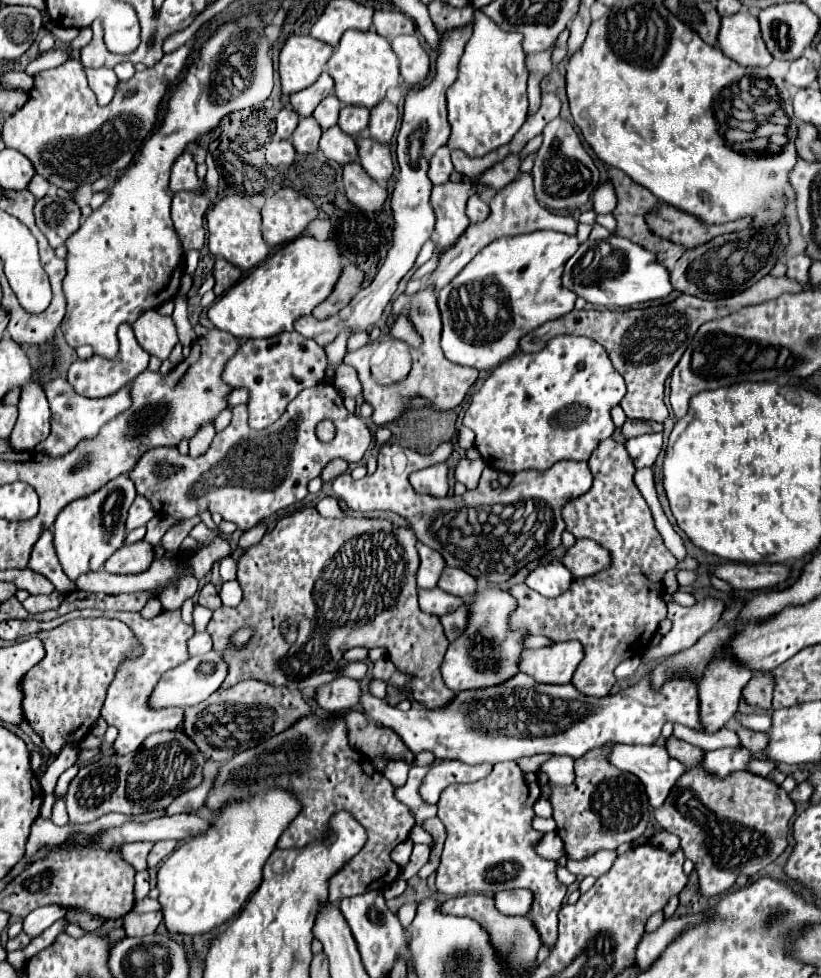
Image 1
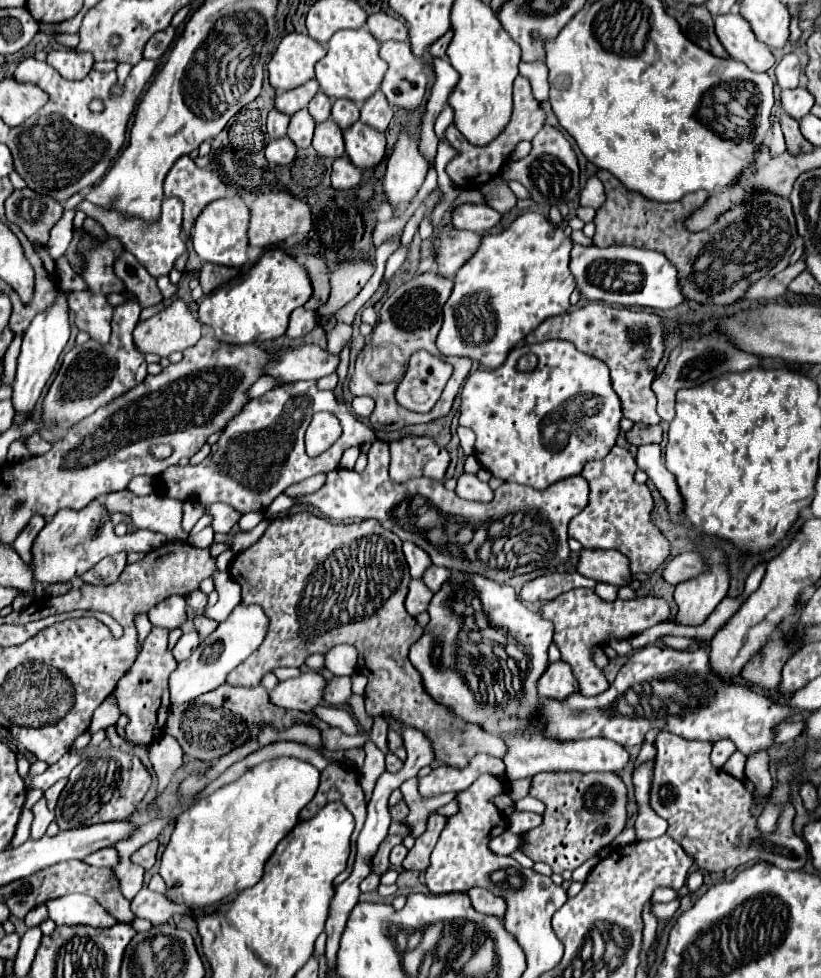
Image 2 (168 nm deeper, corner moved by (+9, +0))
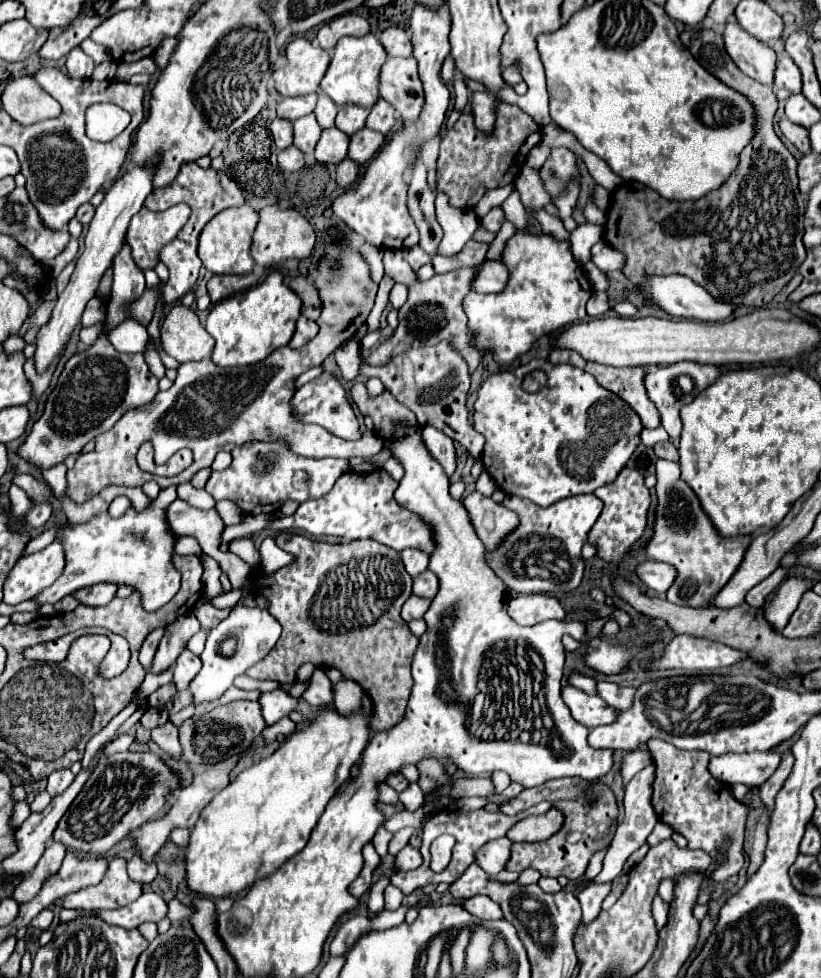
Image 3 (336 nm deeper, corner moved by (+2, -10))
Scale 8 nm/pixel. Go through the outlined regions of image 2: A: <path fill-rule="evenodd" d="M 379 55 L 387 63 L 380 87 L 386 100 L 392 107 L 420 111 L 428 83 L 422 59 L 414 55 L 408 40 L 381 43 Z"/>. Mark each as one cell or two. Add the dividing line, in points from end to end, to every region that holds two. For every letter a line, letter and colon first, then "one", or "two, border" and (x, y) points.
A: one

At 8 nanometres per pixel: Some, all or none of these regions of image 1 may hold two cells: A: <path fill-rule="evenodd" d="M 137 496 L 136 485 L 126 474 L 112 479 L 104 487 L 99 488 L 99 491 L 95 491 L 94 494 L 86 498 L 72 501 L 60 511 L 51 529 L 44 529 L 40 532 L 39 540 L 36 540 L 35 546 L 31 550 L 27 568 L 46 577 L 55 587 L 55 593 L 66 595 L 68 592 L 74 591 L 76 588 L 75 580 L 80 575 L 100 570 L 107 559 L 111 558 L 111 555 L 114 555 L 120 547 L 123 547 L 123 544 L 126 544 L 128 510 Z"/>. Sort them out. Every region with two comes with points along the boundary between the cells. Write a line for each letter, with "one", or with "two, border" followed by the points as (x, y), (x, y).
A: two, border (51, 529), (55, 557), (63, 572), (74, 582)

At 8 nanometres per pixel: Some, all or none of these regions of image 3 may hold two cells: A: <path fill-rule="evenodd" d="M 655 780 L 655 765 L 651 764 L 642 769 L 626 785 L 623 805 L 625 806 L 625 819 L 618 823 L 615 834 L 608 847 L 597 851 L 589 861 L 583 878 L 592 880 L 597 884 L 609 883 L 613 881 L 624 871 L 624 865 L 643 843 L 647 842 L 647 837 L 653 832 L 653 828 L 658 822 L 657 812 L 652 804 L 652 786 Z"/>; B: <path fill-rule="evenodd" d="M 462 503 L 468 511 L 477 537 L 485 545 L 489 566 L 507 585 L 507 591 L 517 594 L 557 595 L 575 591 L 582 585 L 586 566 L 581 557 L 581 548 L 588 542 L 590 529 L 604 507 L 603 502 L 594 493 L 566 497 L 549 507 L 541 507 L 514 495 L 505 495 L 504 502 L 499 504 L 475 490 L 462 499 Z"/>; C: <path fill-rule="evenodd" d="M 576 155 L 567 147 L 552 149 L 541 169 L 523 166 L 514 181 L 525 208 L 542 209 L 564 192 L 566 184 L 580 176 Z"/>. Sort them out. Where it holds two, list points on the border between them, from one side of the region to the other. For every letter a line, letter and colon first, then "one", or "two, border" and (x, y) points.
A: two, border (608, 847), (605, 851), (600, 870), (593, 879)
B: two, border (503, 503), (518, 517), (518, 524), (500, 545), (492, 551), (486, 552)
C: two, border (538, 170), (543, 186), (552, 199)

